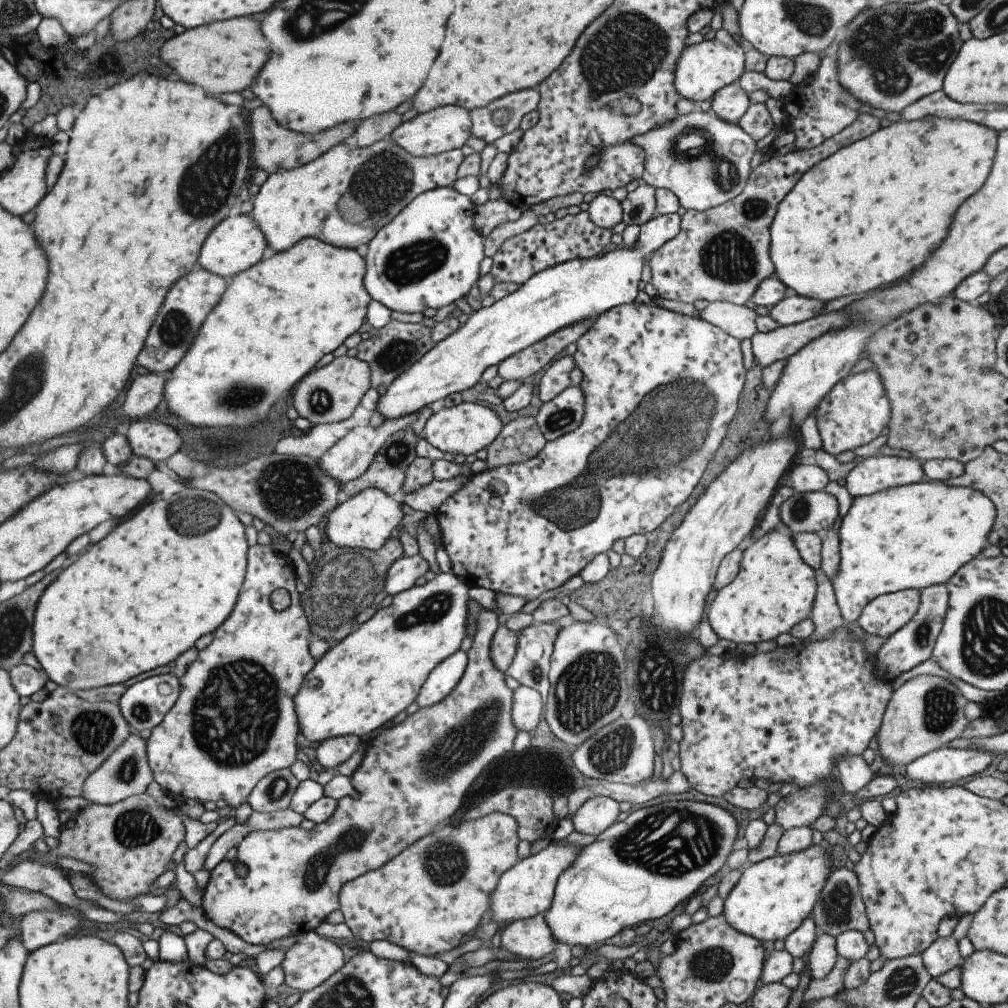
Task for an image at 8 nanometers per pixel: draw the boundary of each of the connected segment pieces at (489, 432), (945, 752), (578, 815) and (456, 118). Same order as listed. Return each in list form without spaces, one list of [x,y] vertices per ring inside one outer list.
[[[459,403],[449,408],[438,408],[434,413],[428,411],[428,419],[420,433],[431,446],[440,450],[443,454],[475,454],[477,450],[486,449],[499,432],[501,421],[491,409],[477,403]]]
[[[941,747],[906,764],[905,778],[921,784],[953,784],[961,778],[979,774],[995,754],[981,750]]]
[[[593,796],[570,817],[575,832],[597,836],[611,826],[619,814],[618,802],[605,796]]]
[[[451,104],[417,113],[410,120],[397,126],[391,132],[389,139],[411,156],[425,157],[441,154],[451,149],[459,149],[469,136],[471,136],[471,120],[468,111],[461,106]]]

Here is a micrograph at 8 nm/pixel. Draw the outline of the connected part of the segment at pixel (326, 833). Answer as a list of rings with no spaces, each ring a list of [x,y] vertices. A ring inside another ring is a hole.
[[[482,609],[479,612],[477,624],[475,624],[475,635],[473,636],[471,646],[469,646],[469,649],[466,651],[466,667],[463,676],[461,676],[455,688],[451,689],[450,693],[447,694],[441,702],[437,702],[437,704],[433,704],[433,706],[429,706],[429,708],[419,708],[414,713],[407,714],[400,723],[393,724],[389,726],[389,728],[386,728],[386,726],[380,728],[379,734],[366,743],[362,759],[357,769],[349,776],[354,794],[344,796],[336,801],[335,812],[333,812],[325,822],[317,823],[311,830],[305,830],[299,826],[295,828],[279,828],[261,832],[249,832],[249,834],[237,844],[235,854],[235,862],[240,862],[247,868],[247,874],[245,874],[245,876],[237,876],[237,874],[235,874],[235,864],[224,859],[219,861],[219,864],[209,871],[209,880],[202,891],[199,907],[203,909],[205,916],[207,916],[213,924],[217,924],[217,926],[225,928],[229,930],[229,932],[233,932],[235,936],[238,936],[241,940],[251,945],[265,945],[269,944],[269,942],[273,942],[273,940],[279,940],[286,936],[295,937],[299,933],[313,931],[320,922],[325,920],[327,914],[331,914],[333,910],[339,908],[338,892],[345,882],[357,878],[359,875],[365,874],[365,872],[369,870],[383,866],[385,862],[389,862],[391,858],[397,856],[399,852],[405,850],[405,848],[413,844],[415,840],[423,838],[423,836],[429,834],[437,824],[441,824],[443,820],[451,818],[451,816],[457,812],[457,808],[459,808],[459,804],[461,804],[461,798],[463,798],[465,790],[471,786],[471,782],[481,774],[481,770],[483,770],[491,760],[495,760],[495,758],[499,758],[499,756],[503,756],[503,754],[507,754],[507,752],[511,750],[513,738],[515,738],[516,734],[510,714],[512,707],[512,690],[509,689],[505,685],[505,681],[503,681],[504,673],[493,666],[490,658],[490,642],[495,629],[499,625],[499,615],[496,615],[495,612],[487,609]],[[388,808],[395,811],[392,827],[384,826],[381,823],[381,814]]]

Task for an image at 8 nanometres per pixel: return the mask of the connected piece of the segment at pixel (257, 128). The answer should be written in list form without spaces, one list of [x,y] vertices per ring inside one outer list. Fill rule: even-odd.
[[[257,106],[249,114],[248,128],[251,134],[251,156],[253,156],[255,166],[261,168],[263,172],[267,172],[268,175],[279,170],[291,170],[315,160],[315,158],[321,156],[336,144],[350,142],[356,125],[357,122],[355,121],[345,122],[345,124],[341,123],[333,126],[331,130],[325,130],[325,132],[318,132],[313,136],[309,136],[283,130],[283,126],[277,126],[271,120],[271,116],[265,110],[265,106]]]

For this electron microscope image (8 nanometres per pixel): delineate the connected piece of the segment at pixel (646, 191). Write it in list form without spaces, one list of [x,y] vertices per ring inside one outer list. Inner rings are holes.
[[[640,181],[632,192],[626,194],[620,202],[623,224],[640,225],[655,214],[654,192],[655,189],[652,186]]]

